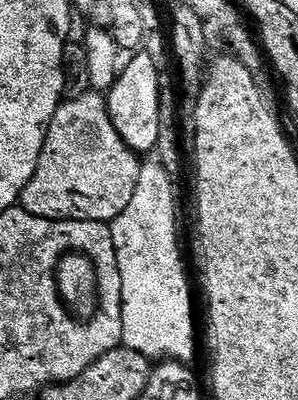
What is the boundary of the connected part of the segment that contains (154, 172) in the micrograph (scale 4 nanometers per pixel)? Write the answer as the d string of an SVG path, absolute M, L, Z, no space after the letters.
M159 160L145 161L140 168L138 176L138 188L134 188L134 196L130 204L110 224L112 227L112 239L114 240L114 252L118 256L118 272L122 272L122 345L134 352L142 352L149 360L172 359L185 364L191 363L191 358L196 354L196 318L192 315L192 286L188 283L188 274L184 271L184 258L180 255L180 230L176 227L176 190L174 180L167 174L166 168Z

